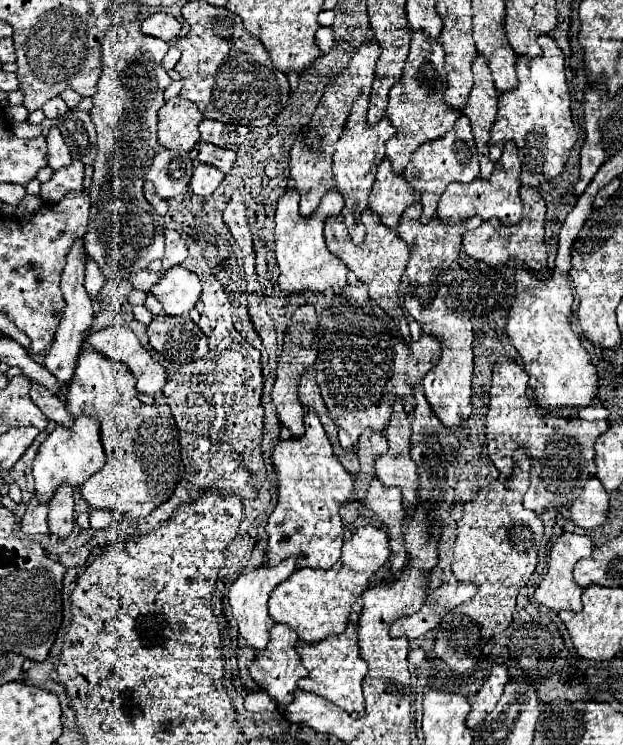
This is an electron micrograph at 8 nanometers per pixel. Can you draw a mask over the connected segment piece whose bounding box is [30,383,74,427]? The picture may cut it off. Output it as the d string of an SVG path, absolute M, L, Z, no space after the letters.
M32 383L32 387L30 387L30 399L32 399L32 403L36 403L36 407L40 407L40 411L50 421L56 421L58 425L64 425L64 427L72 427L74 419L68 415L66 401L62 397L52 395L48 389L44 389L38 383Z

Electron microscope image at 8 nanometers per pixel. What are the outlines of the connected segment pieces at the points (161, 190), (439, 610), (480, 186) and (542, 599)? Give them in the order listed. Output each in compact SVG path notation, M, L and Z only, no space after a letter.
M160 149L152 161L146 179L154 183L156 193L162 199L172 199L180 195L192 177L192 159L188 153L176 153L172 149Z
M444 583L438 589L432 589L422 605L422 609L410 617L398 619L392 627L390 627L390 635L392 637L408 637L408 639L416 639L420 635L424 635L426 631L434 629L440 619L454 609L456 605L472 599L476 595L478 587L474 583Z
M508 141L504 143L504 153L494 165L494 171L488 179L474 179L472 183L452 183L446 187L438 201L438 215L446 223L456 223L460 219L466 219L468 215L480 215L484 221L496 217L504 225L514 225L522 219L522 203L520 203L520 161L516 153L516 143Z
M562 533L556 543L552 545L552 551L550 551L550 563L548 563L548 571L546 571L546 577L542 579L542 583L538 585L538 589L534 591L534 597L538 603L550 607L552 611L562 611L562 609L568 609L568 611L580 611L582 609L582 601L580 601L580 595L582 595L582 587L576 585L574 577L572 577L572 567L588 557L594 549L594 543L590 537L586 535L576 535L576 533Z

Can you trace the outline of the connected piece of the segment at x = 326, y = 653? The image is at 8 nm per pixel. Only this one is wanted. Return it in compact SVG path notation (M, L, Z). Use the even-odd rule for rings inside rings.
M348 623L346 631L340 635L330 635L324 641L318 643L304 643L298 641L298 653L302 659L302 665L306 667L308 675L298 681L298 687L310 693L316 693L334 705L364 715L364 697L362 697L362 679L368 671L366 661L360 657L360 647L356 639L356 627Z

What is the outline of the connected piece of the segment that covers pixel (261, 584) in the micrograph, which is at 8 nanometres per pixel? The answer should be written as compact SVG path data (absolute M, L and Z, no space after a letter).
M292 557L280 561L276 567L258 567L258 569L252 569L244 575L240 575L234 585L230 587L230 593L228 593L228 601L230 601L230 607L232 607L232 615L238 623L238 629L240 629L240 635L244 637L244 641L254 647L256 651L264 651L266 643L268 643L268 629L274 625L272 617L268 615L268 597L272 593L272 589L276 585L280 585L286 577L292 575L292 571L296 569L296 561Z

